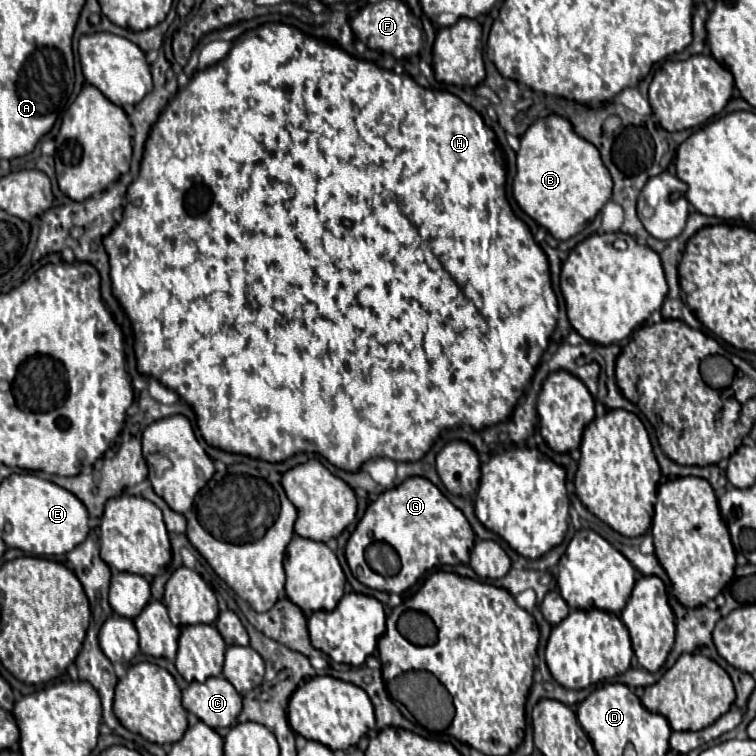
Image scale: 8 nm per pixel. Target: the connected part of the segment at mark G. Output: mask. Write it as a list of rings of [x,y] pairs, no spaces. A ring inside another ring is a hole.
[[[412,476],[406,478],[400,486],[382,492],[376,502],[372,502],[364,514],[364,518],[358,522],[354,534],[350,536],[348,544],[346,544],[346,560],[348,566],[352,570],[352,574],[368,588],[372,590],[382,590],[382,592],[396,592],[402,594],[404,590],[408,590],[424,572],[436,568],[436,566],[456,566],[456,564],[468,564],[468,556],[470,556],[470,548],[474,544],[474,530],[468,524],[468,520],[464,518],[464,514],[428,480],[428,478],[420,478],[420,476]],[[370,540],[380,540],[380,542],[388,542],[400,556],[400,572],[398,576],[380,576],[376,574],[364,560],[364,550],[370,544]]]

